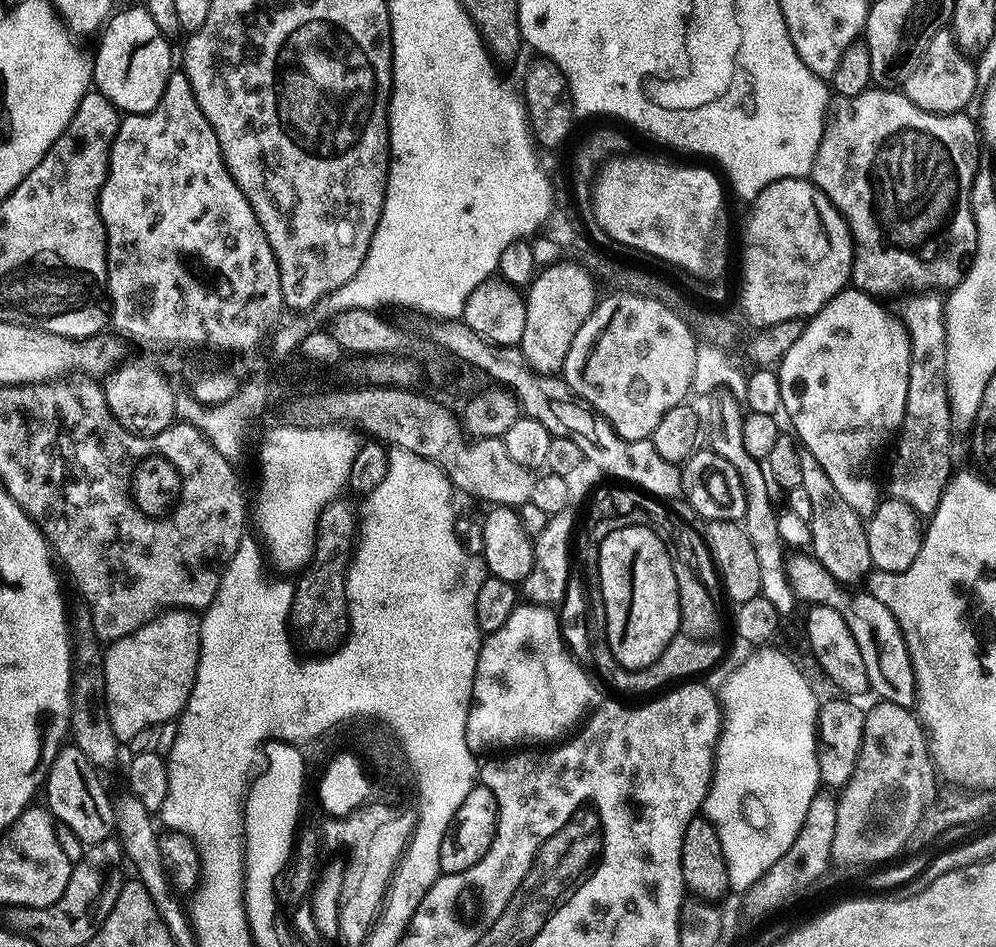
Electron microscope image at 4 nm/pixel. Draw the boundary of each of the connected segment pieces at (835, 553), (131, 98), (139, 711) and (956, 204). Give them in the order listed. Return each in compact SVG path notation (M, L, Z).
M801 451L802 482L800 487L806 490L810 497L810 534L812 535L810 552L814 559L827 570L841 585L851 586L855 580L863 581L873 571L872 559L866 546L864 530L865 521L856 513L854 506L849 506L834 490L834 482L826 478L826 470L818 466L814 454Z
M147 7L113 11L99 33L96 60L91 61L95 91L101 92L124 114L149 112L158 106L166 90L166 82L174 71L169 37L158 30Z
M169 610L134 634L111 641L104 652L104 697L116 739L126 742L142 730L176 720L192 693L199 657L200 626L188 610Z
M870 86L862 94L836 96L829 103L822 142L814 158L810 179L815 187L826 194L826 198L830 198L832 205L848 223L848 229L852 232L851 283L861 292L871 292L877 298L884 298L887 292L896 292L907 284L913 284L911 287L916 290L951 290L962 279L976 246L974 214L971 213L971 184L977 166L976 136L978 140L977 125L964 112L952 112L948 116L927 112L914 106L914 102L910 102L910 98L906 98L900 90Z

